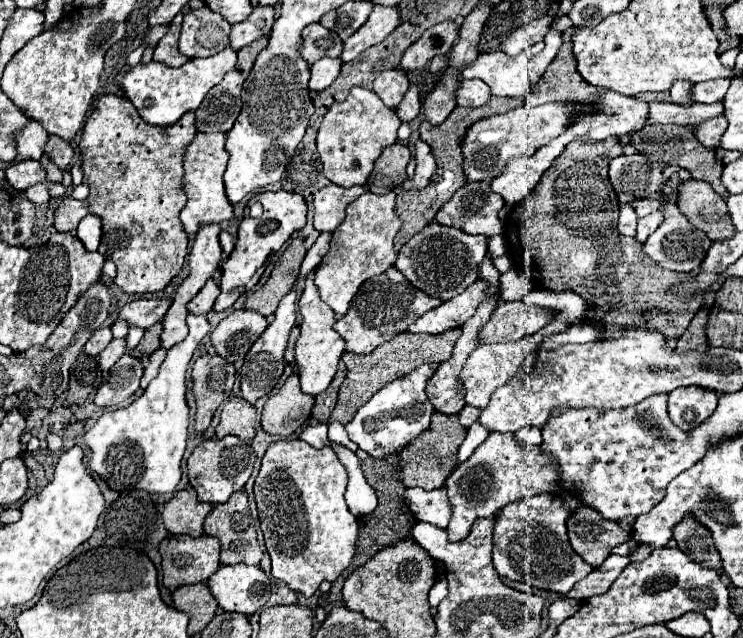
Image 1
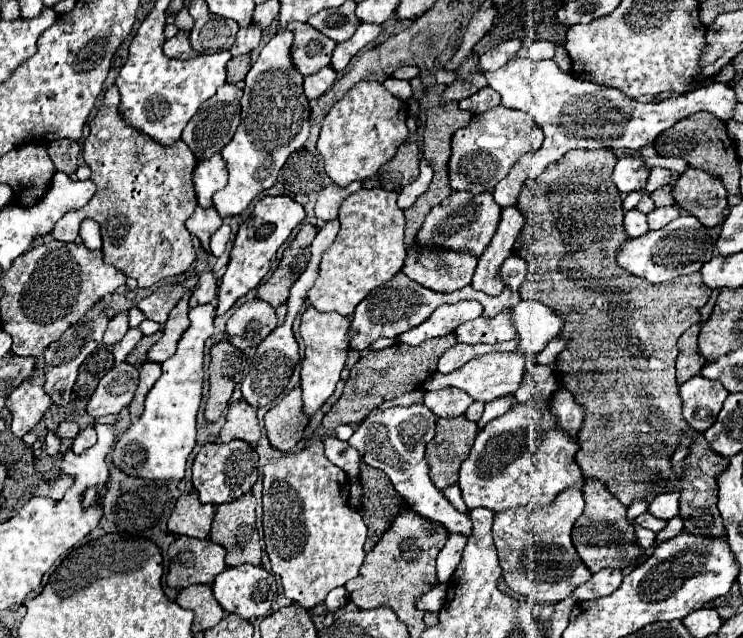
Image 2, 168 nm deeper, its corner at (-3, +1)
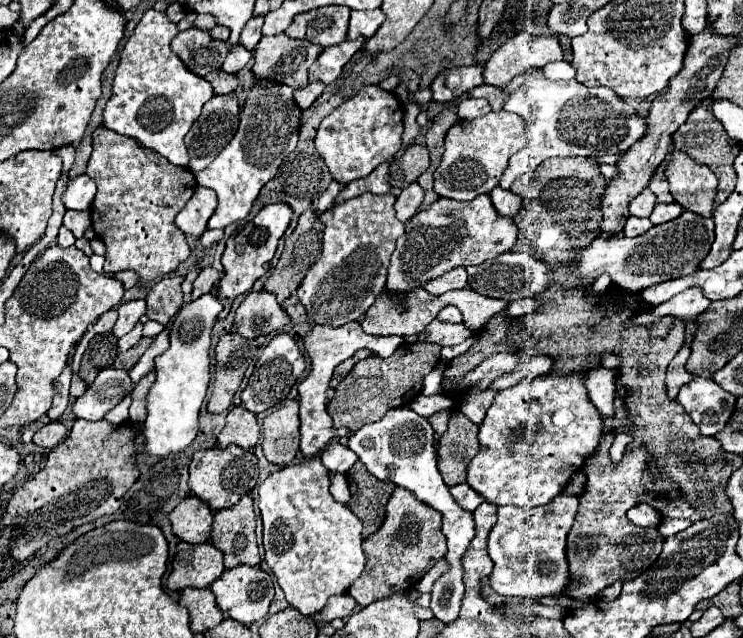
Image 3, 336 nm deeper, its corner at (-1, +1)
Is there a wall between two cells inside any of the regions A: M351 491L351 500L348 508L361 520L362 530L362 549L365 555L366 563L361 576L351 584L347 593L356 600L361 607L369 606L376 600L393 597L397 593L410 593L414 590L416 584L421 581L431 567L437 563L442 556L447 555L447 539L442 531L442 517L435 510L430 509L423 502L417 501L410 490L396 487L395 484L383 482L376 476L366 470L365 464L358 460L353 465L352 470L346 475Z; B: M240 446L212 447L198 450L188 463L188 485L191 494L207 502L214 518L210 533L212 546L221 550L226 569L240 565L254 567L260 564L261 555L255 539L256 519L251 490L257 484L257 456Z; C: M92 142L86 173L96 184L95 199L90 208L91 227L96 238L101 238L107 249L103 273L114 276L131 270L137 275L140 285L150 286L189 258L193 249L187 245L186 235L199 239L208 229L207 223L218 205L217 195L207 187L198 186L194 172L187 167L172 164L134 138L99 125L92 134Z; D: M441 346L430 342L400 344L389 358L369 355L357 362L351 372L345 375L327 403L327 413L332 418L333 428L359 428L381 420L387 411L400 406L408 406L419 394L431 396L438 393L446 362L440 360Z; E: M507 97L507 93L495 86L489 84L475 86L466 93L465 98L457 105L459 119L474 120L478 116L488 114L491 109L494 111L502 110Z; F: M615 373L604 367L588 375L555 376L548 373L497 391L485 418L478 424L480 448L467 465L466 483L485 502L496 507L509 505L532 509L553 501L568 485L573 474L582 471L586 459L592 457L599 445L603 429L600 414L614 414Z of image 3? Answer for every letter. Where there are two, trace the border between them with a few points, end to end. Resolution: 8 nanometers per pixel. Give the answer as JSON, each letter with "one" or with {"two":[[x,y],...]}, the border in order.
{"A":{"two":[[396,487],[388,499],[382,523],[373,533],[363,539]]},"B":{"two":[[249,495],[244,494],[234,504],[214,511]]},"C":{"two":[[197,184],[192,195],[174,217],[174,223],[186,234]]},"D":{"two":[[440,360],[424,377],[422,392]]},"E":{"two":[[466,96],[484,97],[492,108]]},"F":{"two":[[586,375],[584,386],[587,395],[600,413]]}}

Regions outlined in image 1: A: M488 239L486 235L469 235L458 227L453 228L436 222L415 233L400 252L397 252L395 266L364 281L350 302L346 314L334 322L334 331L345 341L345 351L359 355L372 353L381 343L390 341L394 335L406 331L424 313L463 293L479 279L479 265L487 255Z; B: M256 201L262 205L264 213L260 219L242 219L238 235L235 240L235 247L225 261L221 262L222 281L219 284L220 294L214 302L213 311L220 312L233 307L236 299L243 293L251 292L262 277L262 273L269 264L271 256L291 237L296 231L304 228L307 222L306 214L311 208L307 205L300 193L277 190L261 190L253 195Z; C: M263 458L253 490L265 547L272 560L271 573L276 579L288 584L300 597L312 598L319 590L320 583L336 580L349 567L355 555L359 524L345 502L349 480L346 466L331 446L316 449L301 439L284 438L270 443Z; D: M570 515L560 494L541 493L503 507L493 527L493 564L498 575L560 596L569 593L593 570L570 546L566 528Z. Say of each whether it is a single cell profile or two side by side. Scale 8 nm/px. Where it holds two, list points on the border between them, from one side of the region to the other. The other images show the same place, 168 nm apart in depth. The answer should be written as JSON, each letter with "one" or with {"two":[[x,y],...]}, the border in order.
{"A":{"two":[[394,266],[417,288],[423,290],[428,295],[435,296],[442,302]]},"B":"one","C":"one","D":"one"}

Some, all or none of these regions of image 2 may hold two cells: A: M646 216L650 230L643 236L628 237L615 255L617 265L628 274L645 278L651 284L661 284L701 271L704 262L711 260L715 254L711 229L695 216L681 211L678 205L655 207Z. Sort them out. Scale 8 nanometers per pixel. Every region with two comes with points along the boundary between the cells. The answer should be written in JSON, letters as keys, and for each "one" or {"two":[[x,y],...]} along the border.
{"A":{"two":[[683,212],[664,226],[650,230]]}}

